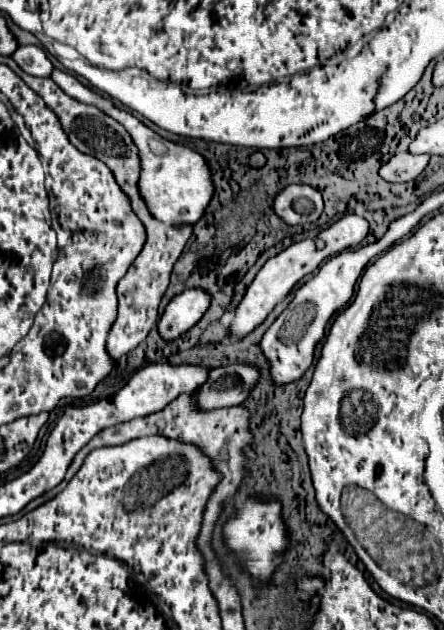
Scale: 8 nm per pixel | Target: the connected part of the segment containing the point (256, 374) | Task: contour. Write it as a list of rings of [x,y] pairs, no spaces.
[[[235,363],[235,365],[211,369],[209,381],[197,389],[199,407],[215,409],[215,407],[241,405],[249,397],[259,377],[261,377],[259,367],[249,363]]]

